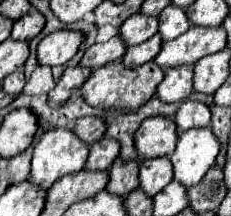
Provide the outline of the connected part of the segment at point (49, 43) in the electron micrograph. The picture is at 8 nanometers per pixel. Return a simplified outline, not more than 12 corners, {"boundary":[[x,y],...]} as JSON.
{"boundary":[[61,29],[37,47],[39,65],[65,65],[85,33]]}

